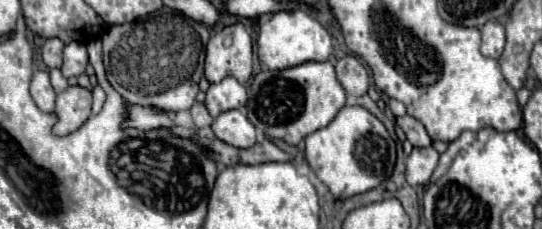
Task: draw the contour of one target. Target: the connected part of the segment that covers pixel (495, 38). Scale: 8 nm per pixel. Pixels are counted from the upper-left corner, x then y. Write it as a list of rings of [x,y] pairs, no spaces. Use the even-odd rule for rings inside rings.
[[[488,22],[482,28],[482,48],[480,52],[488,58],[498,58],[504,52],[504,26],[500,22]]]

